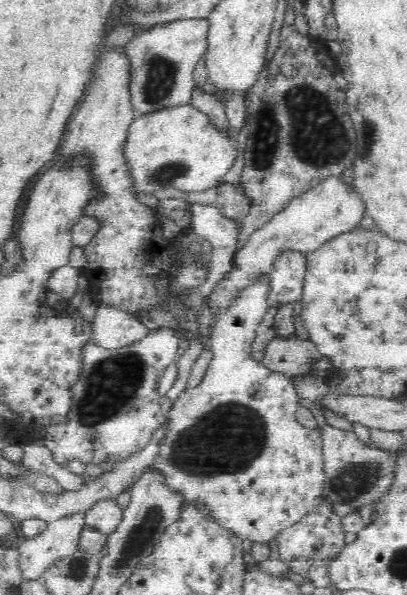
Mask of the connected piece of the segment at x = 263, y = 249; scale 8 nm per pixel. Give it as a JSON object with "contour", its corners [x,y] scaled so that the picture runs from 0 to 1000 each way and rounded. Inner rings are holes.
{"contour":[[[808,297],[762,318],[754,324],[720,333],[686,358],[651,373],[631,388],[612,393],[592,418],[577,420],[570,445],[521,482],[504,509],[518,516],[523,529],[563,519],[592,489],[617,479],[631,479],[641,466],[663,461],[676,445],[676,435],[700,422],[727,422],[747,429],[791,415],[828,393],[848,392],[882,382],[897,361],[885,328],[862,309],[848,309],[843,301]]]}

